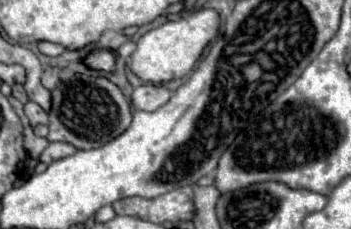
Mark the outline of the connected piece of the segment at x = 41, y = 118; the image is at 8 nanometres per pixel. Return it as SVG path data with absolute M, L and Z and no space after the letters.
M28 100L28 102L24 104L24 112L26 112L26 116L28 116L28 120L30 120L32 126L48 124L48 114L46 114L46 110L42 110L42 106L38 106L38 104L32 102L32 100Z

